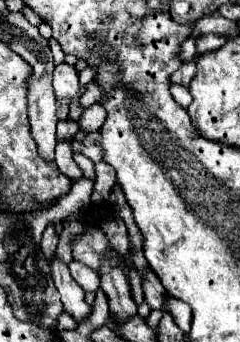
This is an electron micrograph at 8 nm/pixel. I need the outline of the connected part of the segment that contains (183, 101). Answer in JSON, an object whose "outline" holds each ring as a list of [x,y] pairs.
{"outline":[[[170,84],[170,92],[172,92],[172,96],[174,96],[174,100],[182,106],[182,108],[188,108],[190,106],[190,102],[192,102],[192,94],[190,94],[190,90],[188,88],[184,88],[184,86],[176,86],[176,84]]]}

